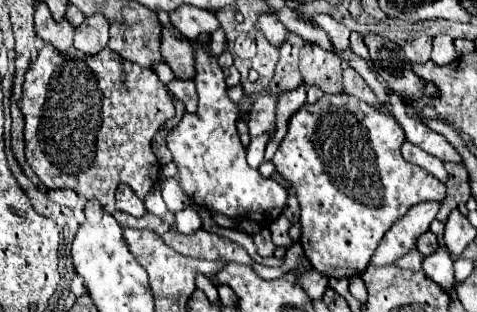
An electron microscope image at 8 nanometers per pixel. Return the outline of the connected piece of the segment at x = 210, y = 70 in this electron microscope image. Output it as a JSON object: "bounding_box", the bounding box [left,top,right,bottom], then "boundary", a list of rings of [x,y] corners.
{"bounding_box":[167,36,287,226],"boundary":[[[197,36],[197,40],[191,42],[193,54],[195,54],[195,84],[199,92],[199,108],[195,114],[185,114],[183,120],[169,132],[167,136],[167,148],[173,154],[173,162],[179,172],[179,186],[183,192],[201,208],[207,208],[211,212],[221,212],[225,216],[239,216],[239,218],[249,218],[259,222],[261,226],[271,224],[275,216],[281,216],[287,200],[287,190],[277,184],[273,178],[263,178],[255,168],[249,168],[245,160],[245,146],[239,140],[237,134],[237,104],[229,100],[227,96],[227,84],[223,70],[209,54],[209,42],[211,36]]]}

